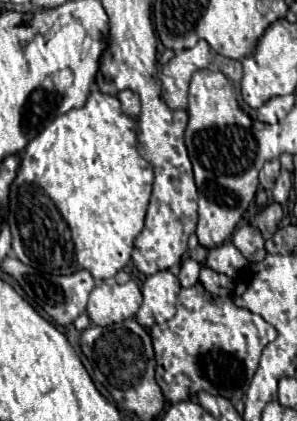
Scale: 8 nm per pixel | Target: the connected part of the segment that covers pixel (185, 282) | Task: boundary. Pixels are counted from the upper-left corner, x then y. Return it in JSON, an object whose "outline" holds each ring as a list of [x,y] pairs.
{"outline":[[[189,257],[183,259],[181,263],[181,273],[179,273],[179,281],[183,287],[193,287],[199,281],[199,269],[201,265]]]}

